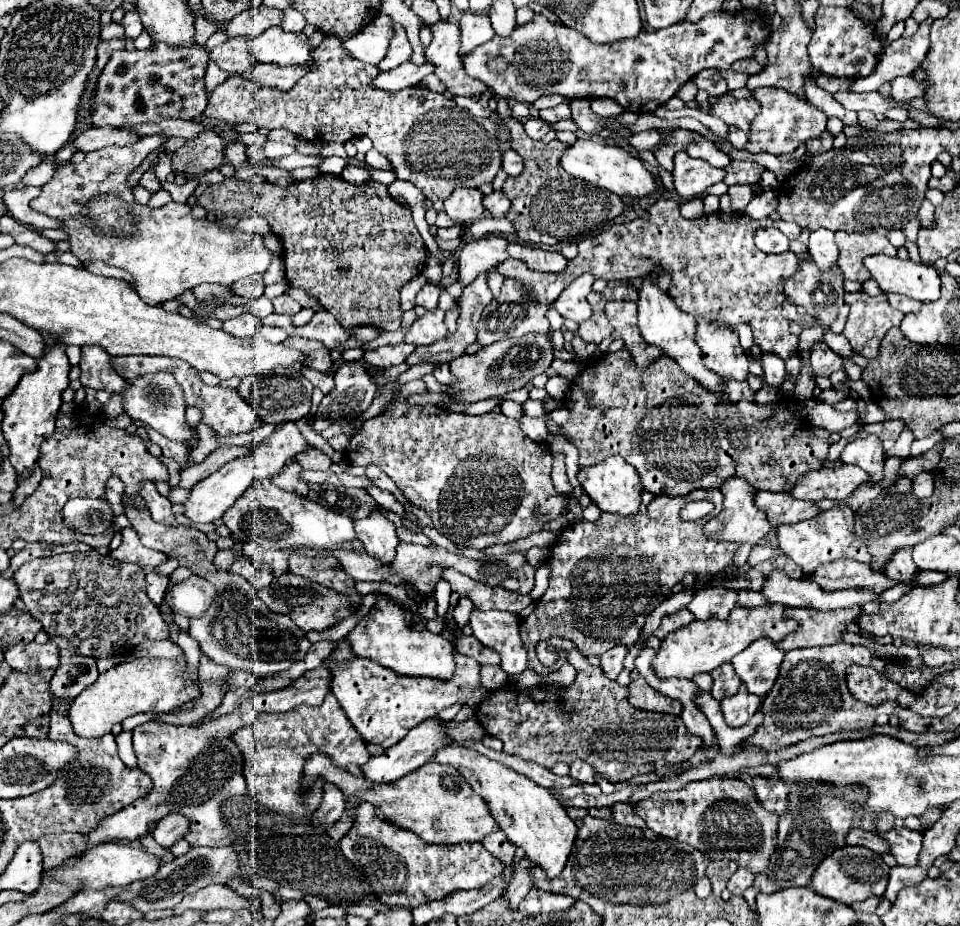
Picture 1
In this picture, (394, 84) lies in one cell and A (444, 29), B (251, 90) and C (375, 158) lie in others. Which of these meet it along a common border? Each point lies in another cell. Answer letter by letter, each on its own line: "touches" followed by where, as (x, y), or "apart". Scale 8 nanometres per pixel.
A: touches (431, 65)
B: touches (387, 90)
C: apart

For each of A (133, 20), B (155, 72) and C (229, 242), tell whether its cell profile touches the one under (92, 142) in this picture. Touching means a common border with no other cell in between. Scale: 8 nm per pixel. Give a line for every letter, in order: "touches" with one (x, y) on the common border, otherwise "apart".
A: apart
B: touches (108, 126)
C: touches (110, 145)

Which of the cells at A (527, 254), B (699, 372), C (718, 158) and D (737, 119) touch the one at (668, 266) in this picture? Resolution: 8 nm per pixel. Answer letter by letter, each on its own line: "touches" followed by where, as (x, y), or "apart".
A: touches (536, 270)
B: touches (680, 306)
C: apart
D: apart

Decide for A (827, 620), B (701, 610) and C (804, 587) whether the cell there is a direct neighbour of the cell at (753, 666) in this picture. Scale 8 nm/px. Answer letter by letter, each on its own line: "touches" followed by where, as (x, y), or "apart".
A: touches (780, 647)
B: apart
C: apart

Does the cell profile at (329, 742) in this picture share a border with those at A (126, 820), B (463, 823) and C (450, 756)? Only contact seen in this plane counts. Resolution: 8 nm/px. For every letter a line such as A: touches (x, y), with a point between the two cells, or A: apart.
A: touches (254, 721)
B: touches (318, 778)
C: apart

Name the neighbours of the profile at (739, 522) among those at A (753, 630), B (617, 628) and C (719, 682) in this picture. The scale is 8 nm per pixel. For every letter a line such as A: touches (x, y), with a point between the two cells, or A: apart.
A: apart
B: touches (718, 539)
C: apart

